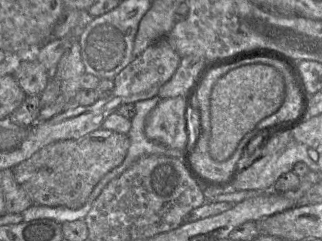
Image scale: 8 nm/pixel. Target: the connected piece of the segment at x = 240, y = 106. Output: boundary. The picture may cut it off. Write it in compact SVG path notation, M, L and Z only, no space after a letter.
M244 65L219 78L210 96L211 134L208 148L211 158L217 162L228 160L241 139L253 130L257 123L277 112L284 97L284 78L277 69L269 65Z

